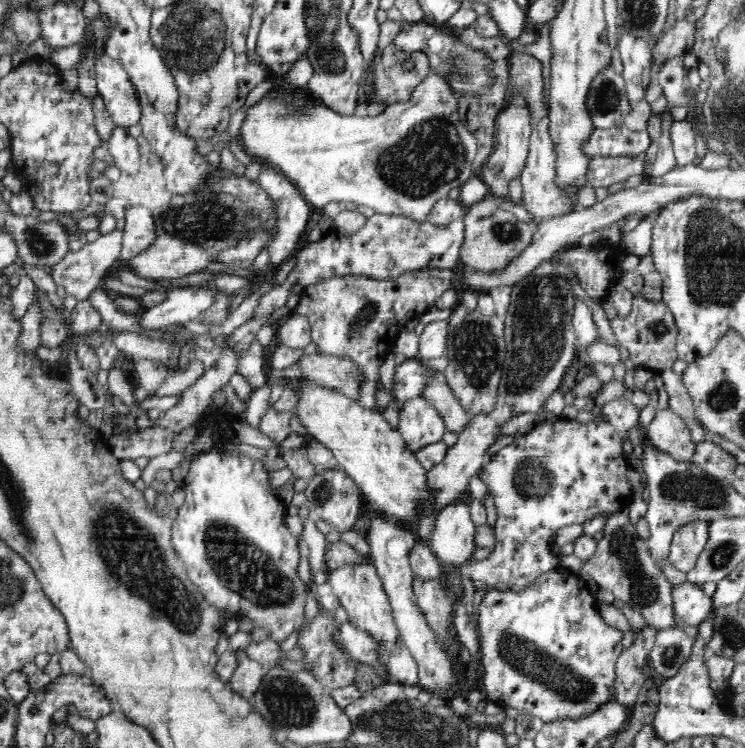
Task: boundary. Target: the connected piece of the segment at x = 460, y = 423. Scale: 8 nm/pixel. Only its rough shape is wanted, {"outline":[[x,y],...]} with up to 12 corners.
{"outline":[[430,371],[423,396],[446,430],[458,435],[470,422],[444,372]]}

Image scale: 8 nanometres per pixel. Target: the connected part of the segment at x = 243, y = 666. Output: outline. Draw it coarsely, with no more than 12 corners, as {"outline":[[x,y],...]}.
{"outline":[[236,654],[229,683],[233,692],[250,699],[265,670],[259,662]]}

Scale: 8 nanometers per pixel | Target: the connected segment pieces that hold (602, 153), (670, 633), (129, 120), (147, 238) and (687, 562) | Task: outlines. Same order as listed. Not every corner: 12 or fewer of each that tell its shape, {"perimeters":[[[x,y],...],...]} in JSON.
{"perimeters":[[[624,124],[594,129],[585,144],[590,161],[636,157],[652,142],[646,130]],[[659,630],[649,666],[662,678],[678,674],[690,658],[693,631]],[[95,60],[97,90],[116,127],[140,123],[142,108],[122,65]],[[129,207],[120,254],[127,262],[154,244],[148,210]],[[706,521],[676,529],[669,560],[683,573],[694,569],[708,540]]]}

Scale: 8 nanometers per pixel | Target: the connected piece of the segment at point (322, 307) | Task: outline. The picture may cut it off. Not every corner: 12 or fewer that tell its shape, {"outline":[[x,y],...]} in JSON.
{"outline":[[452,268],[346,274],[300,294],[317,352],[350,357],[376,411],[381,365]]}

